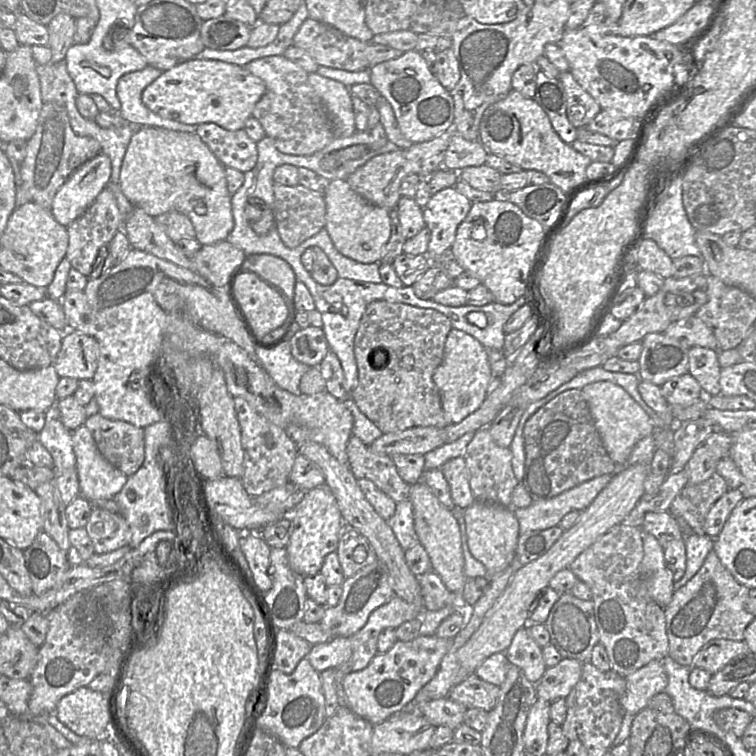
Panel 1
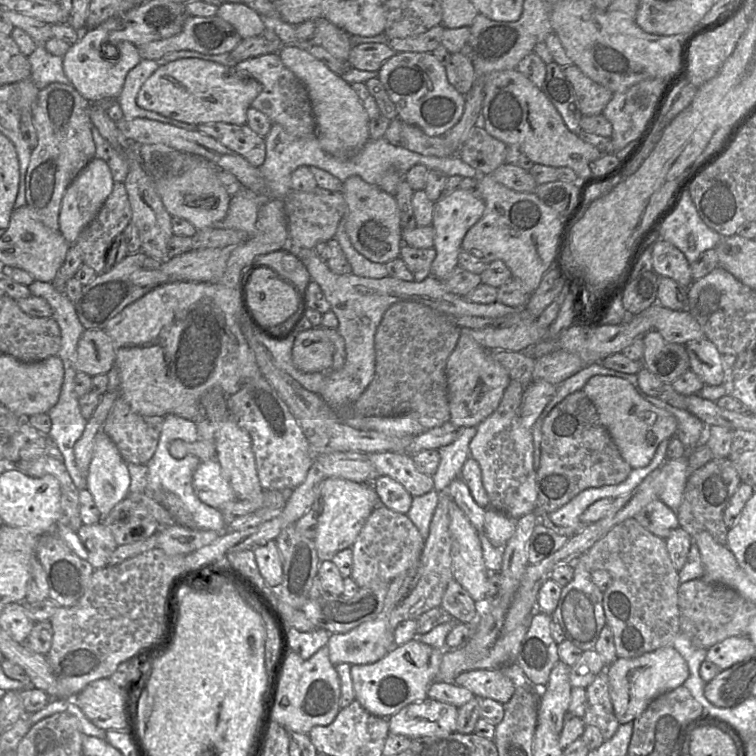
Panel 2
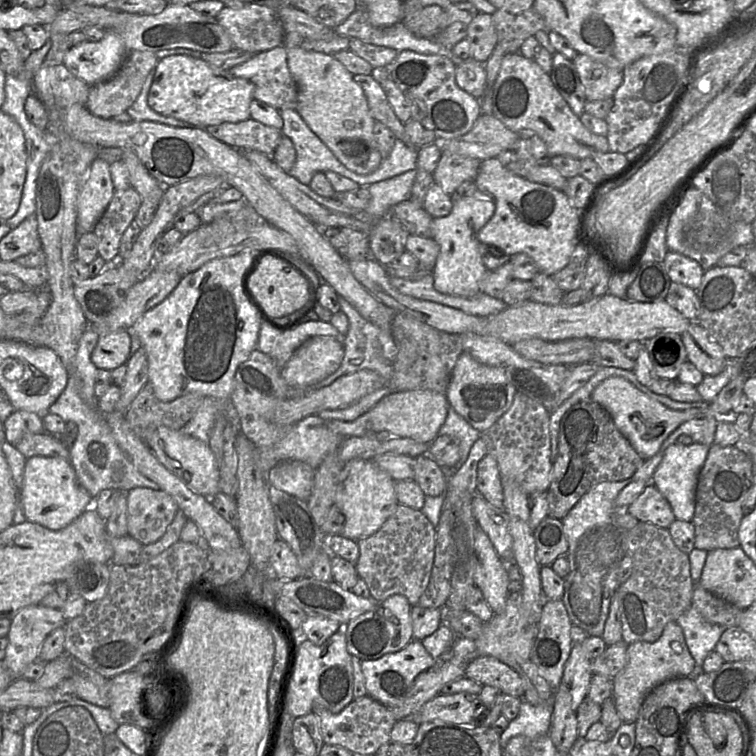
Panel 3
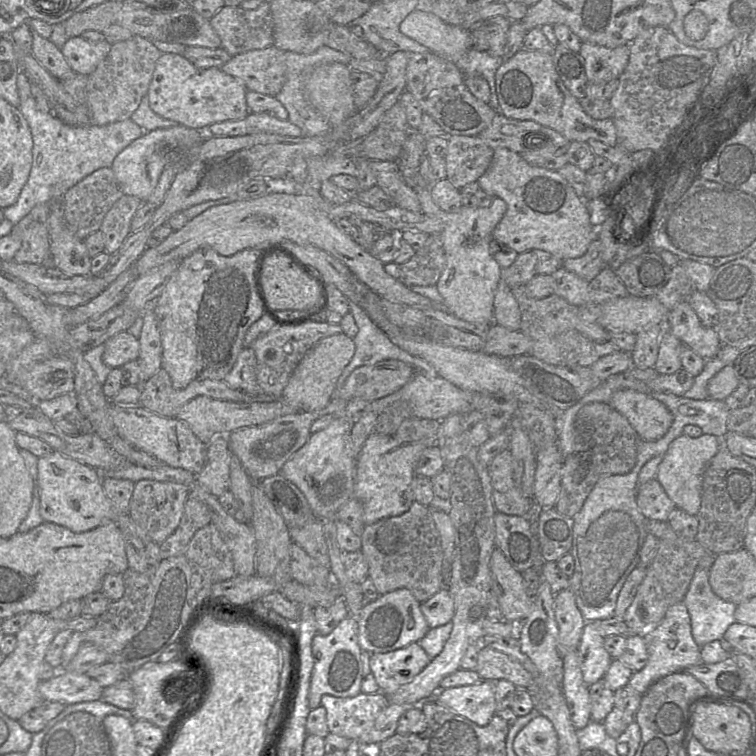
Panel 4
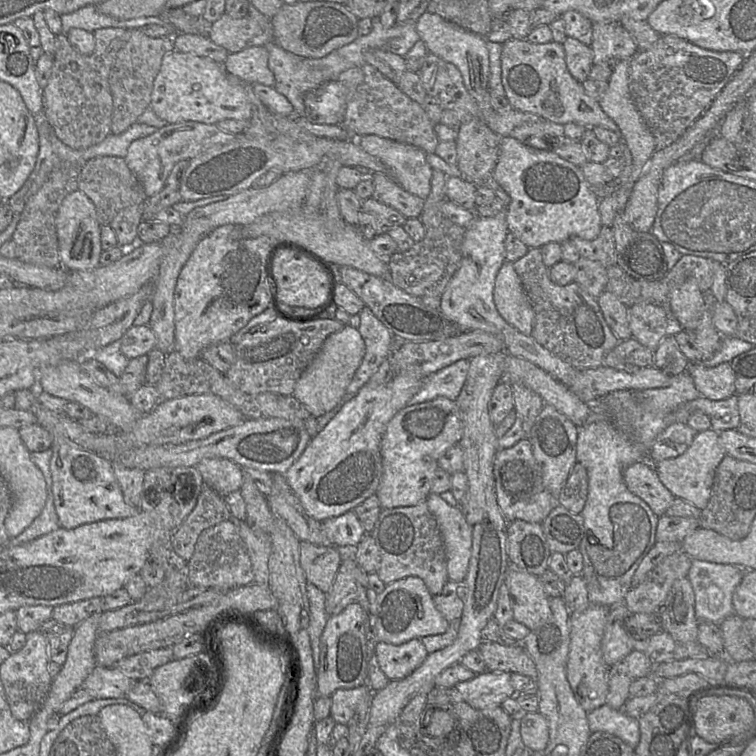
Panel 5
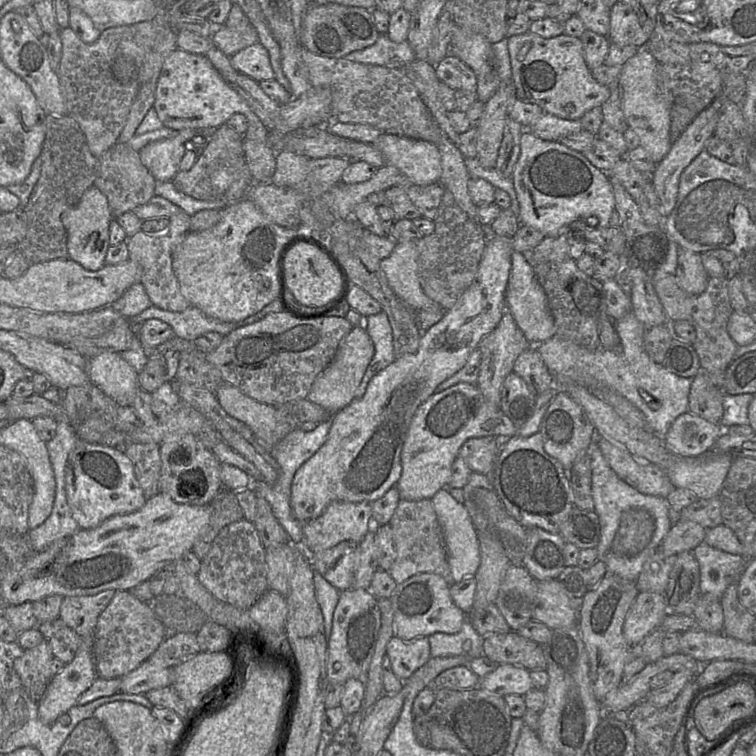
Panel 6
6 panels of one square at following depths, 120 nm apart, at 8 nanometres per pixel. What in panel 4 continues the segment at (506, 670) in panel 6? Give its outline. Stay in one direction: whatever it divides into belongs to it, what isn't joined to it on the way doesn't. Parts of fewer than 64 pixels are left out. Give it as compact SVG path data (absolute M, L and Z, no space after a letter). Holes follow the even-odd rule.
M480 680L471 685L438 690L434 697L451 711L477 725L488 724L496 713L494 680Z

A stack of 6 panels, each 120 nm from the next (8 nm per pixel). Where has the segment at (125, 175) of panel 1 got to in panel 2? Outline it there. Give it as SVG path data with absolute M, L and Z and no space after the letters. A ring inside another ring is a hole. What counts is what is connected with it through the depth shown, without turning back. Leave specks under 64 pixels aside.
M189 155L182 172L166 179L154 179L157 193L164 207L172 217L180 217L191 222L196 230L215 227L228 212L231 195L220 183L214 164L199 155Z

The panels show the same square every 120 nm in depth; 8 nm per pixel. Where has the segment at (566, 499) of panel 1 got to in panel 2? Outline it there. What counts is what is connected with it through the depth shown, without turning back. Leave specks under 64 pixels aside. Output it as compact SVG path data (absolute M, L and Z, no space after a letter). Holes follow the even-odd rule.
M623 481L616 485L583 490L558 510L549 513L547 516L539 517L539 521L545 519L552 525L574 529L577 532L584 527L580 520L583 512L596 501L606 498L614 499L614 497L609 497L609 493L617 493L614 490L625 484Z

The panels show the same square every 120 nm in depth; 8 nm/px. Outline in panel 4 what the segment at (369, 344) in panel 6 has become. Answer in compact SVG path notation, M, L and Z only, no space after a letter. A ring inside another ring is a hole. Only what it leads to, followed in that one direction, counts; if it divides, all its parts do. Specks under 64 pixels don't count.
M340 332L320 339L310 348L292 372L280 397L298 412L314 412L328 405L333 398L338 378L355 352L353 338Z

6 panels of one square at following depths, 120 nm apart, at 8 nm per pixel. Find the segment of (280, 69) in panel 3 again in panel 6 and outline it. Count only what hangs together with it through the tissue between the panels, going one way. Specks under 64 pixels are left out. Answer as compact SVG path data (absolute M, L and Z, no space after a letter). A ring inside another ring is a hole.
M259 42L241 49L229 58L235 70L249 76L257 82L275 78L269 53Z

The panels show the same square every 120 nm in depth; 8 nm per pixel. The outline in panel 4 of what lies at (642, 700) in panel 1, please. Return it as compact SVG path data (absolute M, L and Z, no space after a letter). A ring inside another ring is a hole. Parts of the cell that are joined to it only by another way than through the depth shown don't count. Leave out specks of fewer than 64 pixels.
M684 601L676 603L668 608L663 620L644 633L648 651L646 665L633 671L628 685L642 696L646 690L660 678L675 672L685 672L685 669L701 663L701 651L695 642L691 631L691 620Z

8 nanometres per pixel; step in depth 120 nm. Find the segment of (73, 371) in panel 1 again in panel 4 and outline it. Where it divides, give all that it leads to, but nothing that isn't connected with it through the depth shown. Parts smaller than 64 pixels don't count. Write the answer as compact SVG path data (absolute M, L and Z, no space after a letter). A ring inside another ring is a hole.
M129 331L119 332L103 344L105 350L102 360L111 369L121 367L139 356L139 339L134 337Z

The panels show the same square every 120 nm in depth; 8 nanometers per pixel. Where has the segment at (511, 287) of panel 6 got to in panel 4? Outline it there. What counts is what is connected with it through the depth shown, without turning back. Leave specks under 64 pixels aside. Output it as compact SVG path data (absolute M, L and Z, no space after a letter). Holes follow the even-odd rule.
M499 282L493 301L494 323L512 330L521 329L521 312L513 290Z

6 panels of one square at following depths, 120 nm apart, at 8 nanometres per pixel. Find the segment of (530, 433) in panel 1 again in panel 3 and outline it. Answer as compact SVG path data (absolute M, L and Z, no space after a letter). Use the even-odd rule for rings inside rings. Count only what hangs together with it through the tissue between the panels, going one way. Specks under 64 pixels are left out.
M592 398L573 405L562 416L558 428L557 457L552 462L552 473L547 500L548 516L562 520L581 497L602 482L618 482L631 478L643 463L642 457L615 426L610 413Z

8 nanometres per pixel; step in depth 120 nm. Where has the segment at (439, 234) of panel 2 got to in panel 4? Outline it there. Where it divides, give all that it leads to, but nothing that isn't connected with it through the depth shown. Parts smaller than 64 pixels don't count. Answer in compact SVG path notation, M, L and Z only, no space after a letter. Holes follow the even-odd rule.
M429 187L416 189L422 212L440 217L444 222L441 232L445 251L445 265L436 283L447 311L454 316L473 323L494 323L493 301L500 282L502 268L491 255L489 243L492 233L507 210L507 204L498 197L488 207L462 205L456 212L441 211L434 203Z

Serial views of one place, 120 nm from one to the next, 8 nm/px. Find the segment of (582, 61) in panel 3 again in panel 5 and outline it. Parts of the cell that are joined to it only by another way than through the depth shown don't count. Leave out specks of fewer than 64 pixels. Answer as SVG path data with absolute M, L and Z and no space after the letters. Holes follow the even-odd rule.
M620 21L594 23L592 42L593 64L631 59L638 45Z

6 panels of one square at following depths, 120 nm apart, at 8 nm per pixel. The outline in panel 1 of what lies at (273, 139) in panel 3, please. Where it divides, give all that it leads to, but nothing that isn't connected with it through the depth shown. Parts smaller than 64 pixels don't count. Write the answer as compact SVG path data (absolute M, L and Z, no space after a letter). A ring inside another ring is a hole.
M202 123L196 125L195 133L225 168L245 173L256 165L257 142L244 129L230 131L214 123Z

